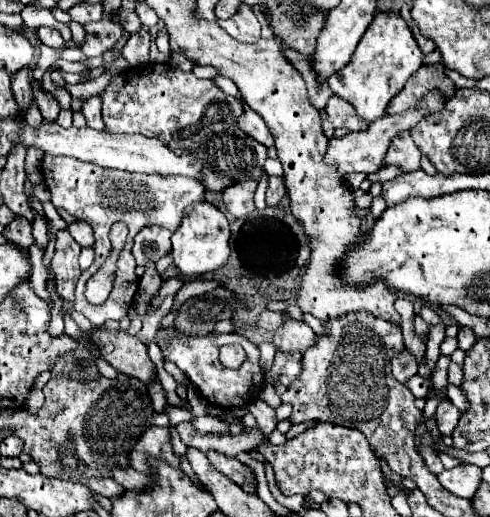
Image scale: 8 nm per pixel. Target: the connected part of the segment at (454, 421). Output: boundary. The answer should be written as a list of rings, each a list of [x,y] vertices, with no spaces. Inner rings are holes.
[[[442,401],[436,409],[436,419],[438,419],[438,431],[442,435],[452,435],[454,427],[458,425],[460,411],[458,411],[458,407],[452,405],[452,401]]]

